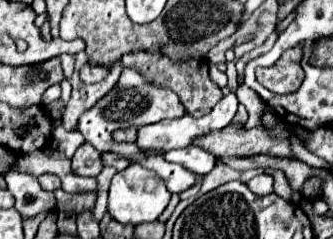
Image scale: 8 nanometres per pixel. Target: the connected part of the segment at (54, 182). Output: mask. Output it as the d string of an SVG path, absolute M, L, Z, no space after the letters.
M47 173L47 175L39 175L37 179L39 179L39 183L41 183L41 187L45 191L57 191L57 189L61 189L61 181L55 175Z

